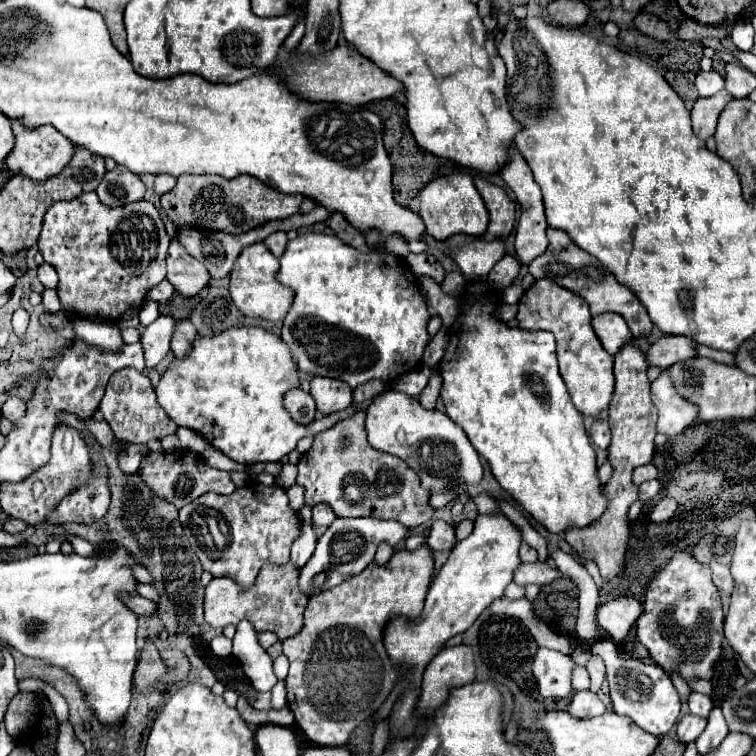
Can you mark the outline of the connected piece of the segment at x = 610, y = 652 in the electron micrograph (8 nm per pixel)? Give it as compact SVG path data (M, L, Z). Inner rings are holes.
M595 642L591 652L601 656L607 666L607 682L611 690L611 702L619 716L631 718L645 732L663 738L677 722L681 702L671 678L653 662L641 662L635 658L619 658L611 642Z

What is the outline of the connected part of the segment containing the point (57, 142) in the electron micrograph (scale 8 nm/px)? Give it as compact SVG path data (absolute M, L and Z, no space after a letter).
M11 120L11 128L15 134L15 146L7 156L7 168L13 174L23 174L23 176L29 176L29 178L41 182L45 178L61 172L63 166L69 162L73 144L65 136L61 136L53 126L27 128L25 124L19 124L19 120Z

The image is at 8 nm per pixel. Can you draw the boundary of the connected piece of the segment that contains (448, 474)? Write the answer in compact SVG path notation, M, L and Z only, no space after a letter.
M389 390L387 394L381 394L377 396L371 406L367 408L367 420L365 420L365 426L367 426L367 434L369 434L369 444L381 452L387 452L387 454L393 454L401 460L407 462L409 468L413 468L421 480L421 486L435 494L435 492L441 492L441 490L447 490L447 488L455 488L455 484L459 486L473 486L473 484L479 484L483 480L483 466L481 466L481 460L479 460L479 454L477 450L471 446L467 434L445 414L445 412L439 412L439 410L425 410L417 398L411 398L411 396L405 396L401 392L395 392L395 390Z

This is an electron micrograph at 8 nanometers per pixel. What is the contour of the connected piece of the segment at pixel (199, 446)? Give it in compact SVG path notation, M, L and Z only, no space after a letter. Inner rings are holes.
M177 428L175 436L179 438L183 450L189 450L189 452L195 452L195 454L203 454L203 452L207 450L207 446L209 446L209 444L203 440L203 436L191 432L189 428Z

